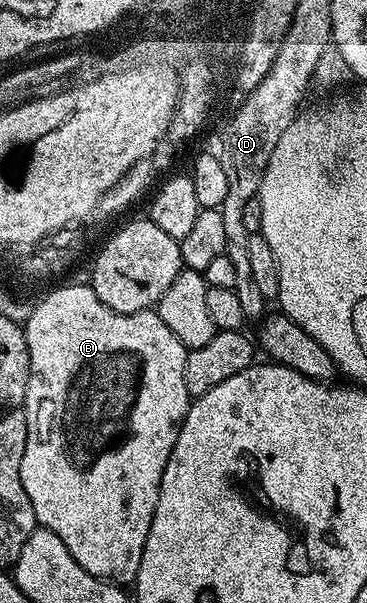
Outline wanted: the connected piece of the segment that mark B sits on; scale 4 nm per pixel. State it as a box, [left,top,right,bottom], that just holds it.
[21,283,189,587]

